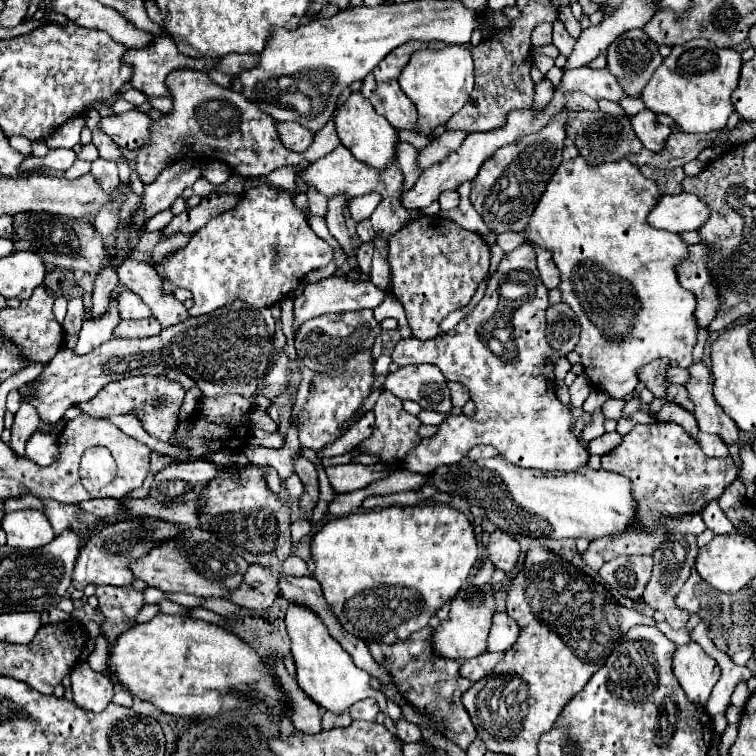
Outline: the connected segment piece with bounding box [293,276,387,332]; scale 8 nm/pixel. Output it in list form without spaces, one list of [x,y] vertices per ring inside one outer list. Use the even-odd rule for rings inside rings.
[[[331,276],[313,284],[307,284],[305,292],[295,298],[293,306],[293,330],[297,332],[303,322],[327,314],[327,312],[347,312],[347,310],[361,310],[361,308],[377,308],[385,300],[385,292],[377,286],[373,286],[369,280],[359,282],[359,280],[347,280],[339,276]]]

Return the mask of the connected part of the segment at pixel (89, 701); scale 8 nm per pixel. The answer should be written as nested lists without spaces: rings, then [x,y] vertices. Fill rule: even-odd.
[[[81,662],[73,668],[71,682],[73,700],[75,704],[81,704],[81,708],[85,710],[101,712],[113,698],[115,684],[111,684],[111,680],[105,674],[91,670],[87,662]]]

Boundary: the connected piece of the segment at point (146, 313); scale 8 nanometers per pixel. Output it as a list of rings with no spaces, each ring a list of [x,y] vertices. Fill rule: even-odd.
[[[125,290],[117,296],[119,300],[119,312],[121,318],[133,318],[133,320],[143,320],[143,318],[151,318],[151,308],[147,308],[147,304],[143,304],[143,300],[139,300],[139,296],[135,296],[133,292]]]

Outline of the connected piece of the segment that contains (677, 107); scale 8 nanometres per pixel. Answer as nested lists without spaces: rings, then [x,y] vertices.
[[[689,40],[681,46],[673,46],[671,54],[655,70],[647,82],[641,98],[655,114],[671,116],[683,132],[713,132],[727,124],[727,118],[735,110],[731,100],[739,82],[741,54],[731,48],[717,48],[707,40]]]

